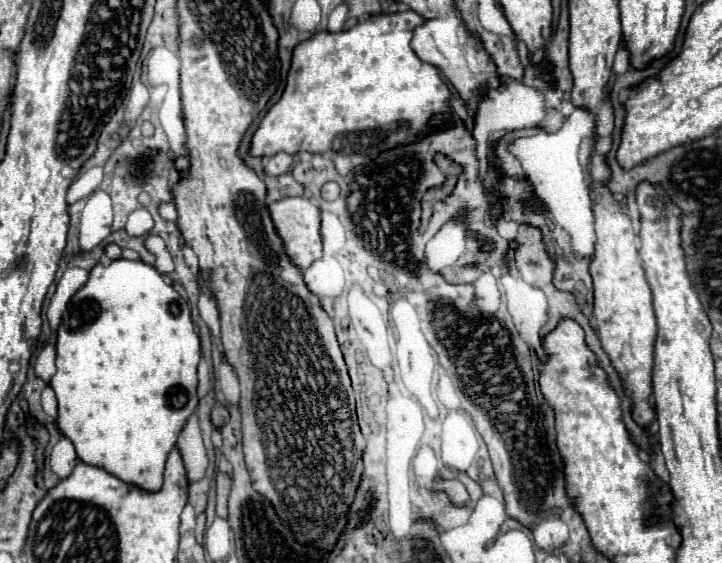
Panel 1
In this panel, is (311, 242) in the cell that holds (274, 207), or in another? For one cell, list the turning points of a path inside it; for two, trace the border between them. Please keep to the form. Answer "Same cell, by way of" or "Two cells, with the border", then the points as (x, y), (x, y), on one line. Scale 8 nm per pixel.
Same cell, by way of (295, 227)

